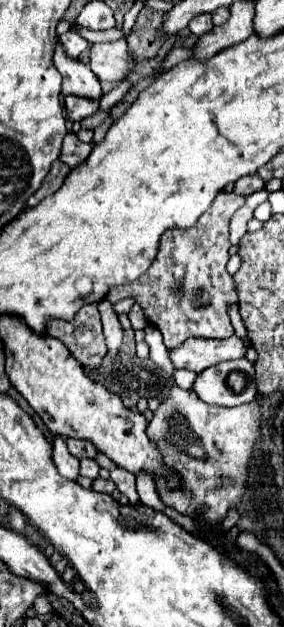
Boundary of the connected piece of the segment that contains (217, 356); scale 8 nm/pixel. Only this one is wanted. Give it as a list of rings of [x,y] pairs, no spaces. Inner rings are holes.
[[[238,335],[228,339],[188,339],[170,351],[170,359],[176,369],[190,369],[200,373],[222,361],[246,357],[248,347],[250,343]]]

